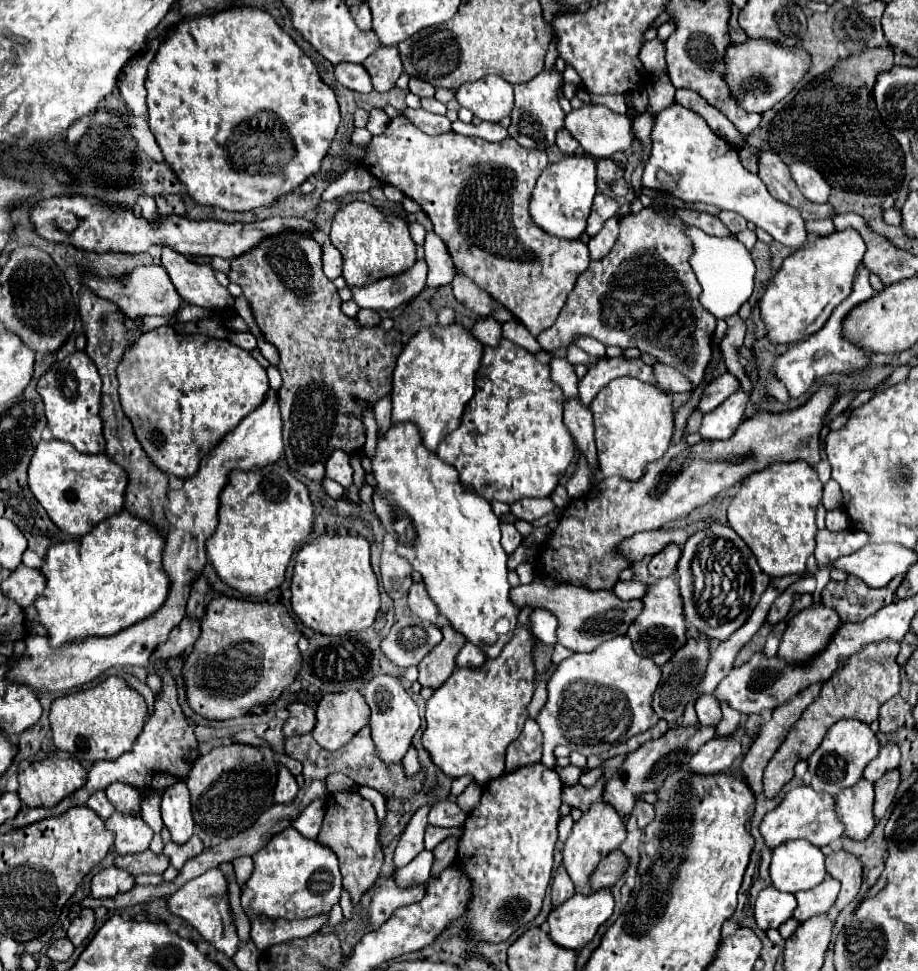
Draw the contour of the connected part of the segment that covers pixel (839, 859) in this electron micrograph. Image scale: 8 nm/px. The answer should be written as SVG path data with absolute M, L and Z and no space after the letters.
M839 850L827 856L827 872L841 882L841 892L835 906L843 910L859 894L863 882L863 862L855 854Z

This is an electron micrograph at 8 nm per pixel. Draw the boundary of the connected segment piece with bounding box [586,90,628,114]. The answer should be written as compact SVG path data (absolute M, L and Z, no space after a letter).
M588 90L586 91L590 95L594 105L604 105L614 112L617 112L619 114L626 114L628 109L623 94L595 95L591 94L591 92L589 92Z

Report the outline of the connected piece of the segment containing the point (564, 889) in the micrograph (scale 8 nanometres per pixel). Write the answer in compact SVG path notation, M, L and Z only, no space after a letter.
M561 864L561 866L555 870L555 876L553 876L553 886L551 886L553 906L563 904L563 902L565 902L565 900L569 900L573 894L575 894L575 884L573 884L573 880L569 878L569 874L567 874L565 866Z

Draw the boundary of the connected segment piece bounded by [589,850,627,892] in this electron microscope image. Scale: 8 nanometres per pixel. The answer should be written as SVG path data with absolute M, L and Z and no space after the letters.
M615 850L611 854L607 854L599 866L595 868L595 872L589 876L589 886L593 892L601 890L601 888L611 888L623 874L627 866L627 858L623 856L623 852Z

